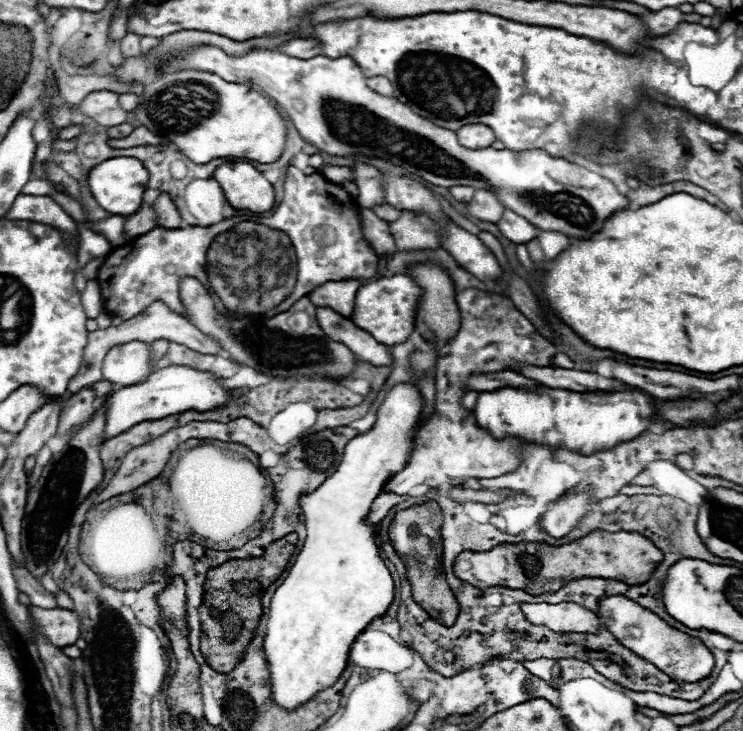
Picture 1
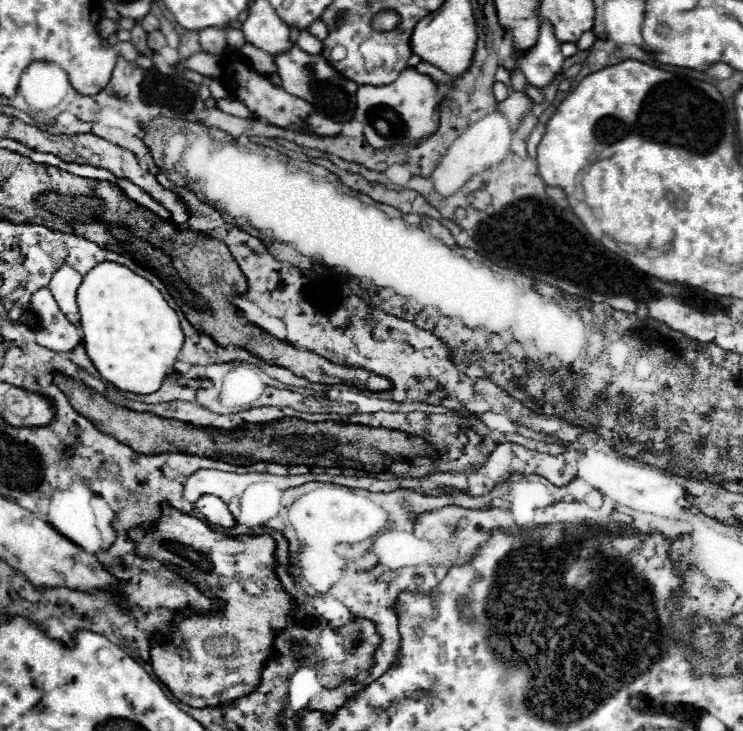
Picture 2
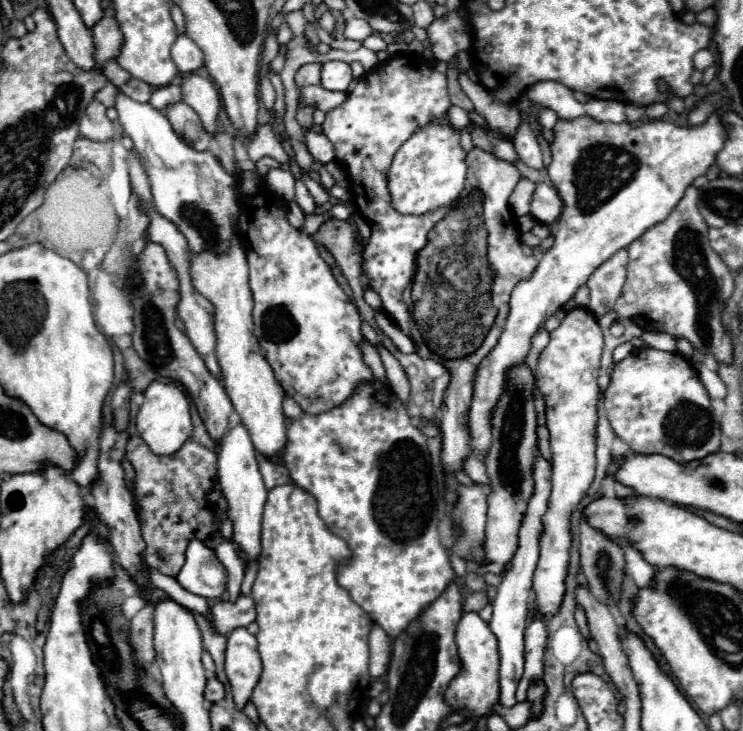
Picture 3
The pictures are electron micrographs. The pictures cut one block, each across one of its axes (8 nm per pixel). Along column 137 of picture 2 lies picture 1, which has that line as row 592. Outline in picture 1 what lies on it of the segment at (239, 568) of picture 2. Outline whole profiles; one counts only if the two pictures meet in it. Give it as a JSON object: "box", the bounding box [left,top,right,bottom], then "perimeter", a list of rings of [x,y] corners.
{"box":[454,530,662,596],"perimeter":[[[594,530],[570,544],[550,546],[546,542],[498,544],[488,552],[462,552],[454,560],[454,574],[476,588],[508,586],[524,590],[532,596],[556,592],[564,582],[576,578],[612,578],[626,584],[642,584],[662,560],[662,552],[638,532],[606,532]]]}

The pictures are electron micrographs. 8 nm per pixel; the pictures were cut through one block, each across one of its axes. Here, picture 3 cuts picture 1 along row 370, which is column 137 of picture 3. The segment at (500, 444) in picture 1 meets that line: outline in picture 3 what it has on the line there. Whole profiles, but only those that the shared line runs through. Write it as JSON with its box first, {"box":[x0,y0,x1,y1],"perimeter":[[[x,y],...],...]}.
{"box":[126,436,220,576],"perimeter":[[[130,436],[126,444],[126,458],[136,470],[134,496],[140,504],[138,520],[142,526],[146,550],[144,560],[150,568],[176,576],[184,564],[184,552],[190,540],[208,540],[220,528],[220,514],[216,506],[206,498],[206,492],[218,478],[216,452],[186,440],[184,446],[170,456],[156,456],[140,436]]]}

